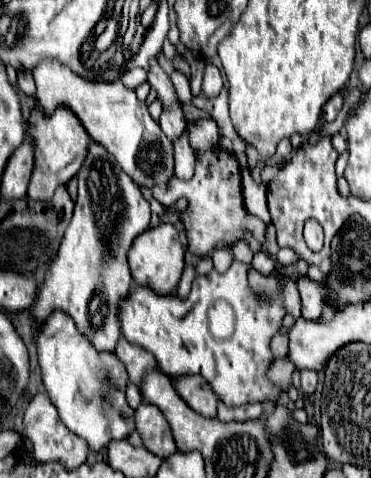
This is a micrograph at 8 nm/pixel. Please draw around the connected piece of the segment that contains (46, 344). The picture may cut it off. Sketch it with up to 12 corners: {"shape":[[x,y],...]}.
{"shape":[[67,313],[35,337],[43,385],[91,451],[135,431],[127,371]]}

